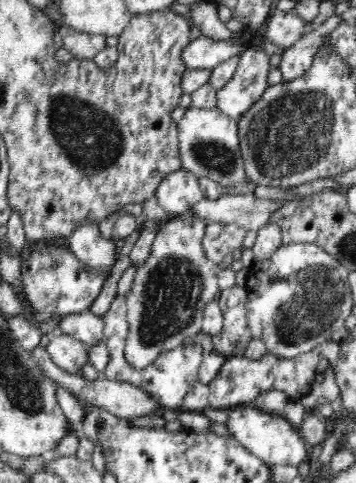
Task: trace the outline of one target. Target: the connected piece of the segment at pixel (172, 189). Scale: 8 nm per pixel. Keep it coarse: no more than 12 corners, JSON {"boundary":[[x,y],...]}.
{"boundary":[[185,169],[158,184],[158,205],[170,218],[187,215],[204,198]]}

